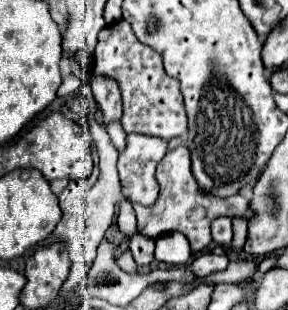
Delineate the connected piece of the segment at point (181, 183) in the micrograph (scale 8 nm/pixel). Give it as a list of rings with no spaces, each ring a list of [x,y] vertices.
[[[177,146],[175,150],[169,150],[163,156],[163,160],[157,166],[157,178],[161,186],[157,202],[153,206],[133,204],[137,214],[137,232],[147,238],[157,238],[163,232],[181,232],[187,236],[191,250],[201,252],[211,244],[211,222],[215,218],[227,216],[227,218],[243,218],[249,222],[255,216],[255,212],[251,210],[251,202],[241,194],[235,194],[233,198],[215,198],[209,194],[201,194],[191,174],[189,150],[185,146]]]

